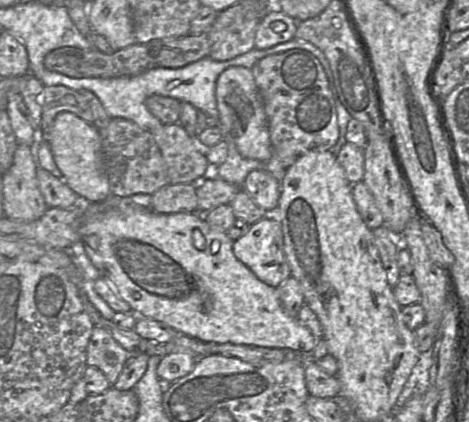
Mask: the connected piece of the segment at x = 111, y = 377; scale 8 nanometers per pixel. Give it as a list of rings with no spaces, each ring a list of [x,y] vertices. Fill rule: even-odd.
[[[95,326],[87,346],[87,366],[98,368],[113,386],[129,358],[127,352],[104,328]]]

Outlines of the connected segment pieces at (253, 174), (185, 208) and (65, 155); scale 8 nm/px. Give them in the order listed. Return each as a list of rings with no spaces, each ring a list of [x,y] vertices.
[[[252,170],[246,177],[243,189],[267,215],[275,214],[280,197],[280,183],[264,170]]]
[[[168,184],[152,195],[151,209],[162,214],[198,211],[196,184]]]
[[[71,112],[59,113],[49,127],[47,142],[62,180],[83,201],[98,202],[111,195],[111,187],[104,171],[102,147],[98,129]]]

